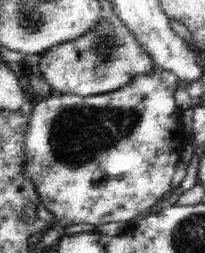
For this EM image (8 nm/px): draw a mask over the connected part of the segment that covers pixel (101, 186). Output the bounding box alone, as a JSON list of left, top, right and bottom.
[23,67,188,230]

